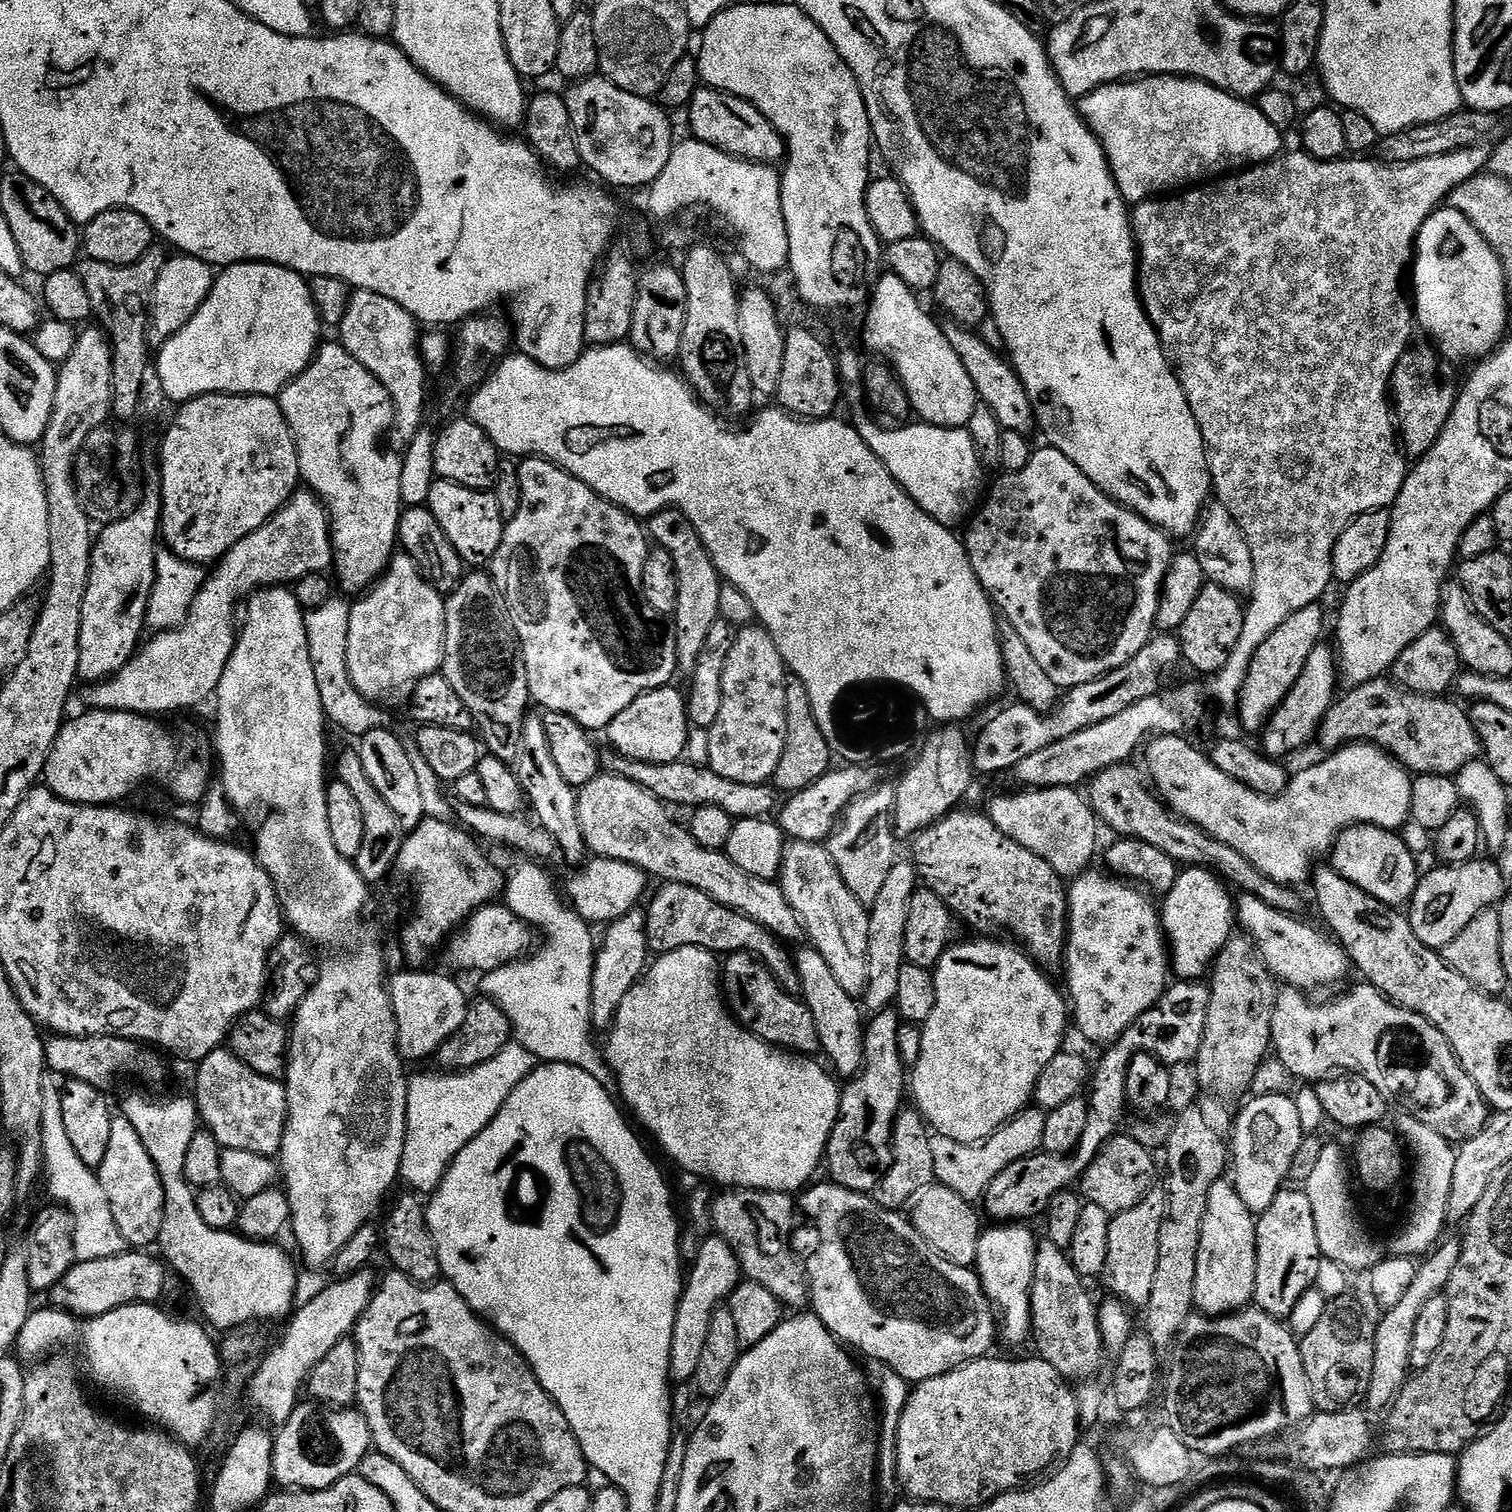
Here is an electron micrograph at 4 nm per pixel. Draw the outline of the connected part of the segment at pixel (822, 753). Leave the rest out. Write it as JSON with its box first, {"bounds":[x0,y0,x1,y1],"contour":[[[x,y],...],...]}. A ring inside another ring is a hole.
{"bounds":[774,674,833,794],"contour":[[[789,674],[786,678],[786,746],[778,762],[774,777],[775,787],[781,793],[791,794],[806,790],[806,786],[818,782],[818,778],[822,778],[833,767],[832,747],[826,734],[822,734],[822,726],[818,726],[818,718],[814,718],[806,686],[802,686],[797,676]]]}

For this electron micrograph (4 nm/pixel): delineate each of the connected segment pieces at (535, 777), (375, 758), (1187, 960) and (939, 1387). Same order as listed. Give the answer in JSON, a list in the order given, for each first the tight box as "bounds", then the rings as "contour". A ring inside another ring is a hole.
[{"bounds":[514,715,589,866],"contour":[[[525,715],[522,726],[522,738],[518,742],[518,754],[514,761],[516,777],[524,791],[527,807],[532,808],[531,815],[535,823],[541,824],[550,834],[550,838],[556,840],[559,855],[564,855],[564,860],[571,866],[580,866],[585,863],[589,855],[586,842],[582,838],[582,826],[578,826],[578,812],[576,806],[577,789],[562,778],[554,758],[550,754],[550,742],[546,742],[546,726],[543,715]]]},{"bounds":[358,728,426,834],"contour":[[[392,728],[370,730],[359,737],[358,751],[362,758],[362,767],[366,770],[366,778],[374,782],[374,790],[386,798],[386,806],[394,810],[394,818],[398,818],[398,826],[406,834],[413,832],[426,819],[422,810],[422,794],[418,791],[418,778],[414,775],[412,752],[395,736]]]},{"bounds":[1159,866,1238,979],"contour":[[[1188,866],[1181,871],[1178,882],[1174,882],[1174,890],[1170,890],[1168,895],[1163,897],[1164,908],[1159,909],[1160,927],[1163,939],[1170,949],[1171,971],[1179,979],[1201,979],[1209,971],[1210,965],[1215,961],[1217,954],[1224,949],[1228,939],[1234,935],[1234,929],[1237,927],[1238,921],[1236,919],[1236,900],[1231,894],[1233,895],[1229,885],[1211,868]]]},{"bounds":[896,1358,1082,1510],"contour":[[[1033,1358],[1033,1360],[992,1359],[972,1360],[968,1364],[958,1366],[938,1378],[923,1380],[921,1384],[915,1385],[909,1391],[906,1410],[902,1410],[900,1421],[898,1422],[898,1438],[896,1439],[898,1482],[900,1483],[901,1493],[909,1501],[921,1504],[941,1504],[945,1510],[952,1509],[952,1506],[964,1506],[972,1508],[972,1510],[978,1510],[982,1506],[989,1504],[990,1501],[997,1500],[1000,1496],[1005,1496],[1007,1492],[1015,1492],[1035,1485],[1041,1478],[1049,1475],[1053,1466],[1063,1464],[1068,1455],[1074,1450],[1074,1446],[1081,1443],[1082,1436],[1080,1436],[1080,1431],[1082,1431],[1082,1425],[1073,1385],[1065,1380],[1062,1374],[1058,1374],[1058,1370],[1054,1370],[1054,1366],[1050,1366],[1050,1362],[1039,1358]]]}]

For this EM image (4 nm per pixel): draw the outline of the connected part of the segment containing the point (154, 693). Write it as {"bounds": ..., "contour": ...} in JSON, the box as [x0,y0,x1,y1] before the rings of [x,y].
{"bounds":[87,490,333,714],"contour":[[[298,490],[292,496],[292,499],[265,522],[261,528],[254,530],[254,534],[250,534],[246,538],[242,538],[242,542],[238,542],[235,546],[215,561],[214,567],[211,569],[210,575],[205,579],[204,584],[198,590],[198,594],[194,598],[194,602],[188,611],[188,619],[178,628],[170,628],[160,630],[155,633],[153,640],[145,639],[142,647],[129,660],[128,664],[122,666],[122,670],[115,672],[112,677],[102,680],[91,685],[92,688],[88,692],[87,707],[92,710],[111,710],[114,712],[139,712],[141,714],[160,714],[156,712],[180,712],[183,708],[196,708],[203,700],[211,701],[216,694],[216,687],[222,678],[222,674],[226,670],[226,662],[230,662],[230,654],[236,649],[236,637],[238,635],[238,616],[236,620],[236,600],[243,601],[252,595],[257,589],[269,586],[292,586],[297,580],[300,580],[306,574],[314,574],[315,572],[327,573],[333,567],[332,562],[332,526],[328,519],[328,509],[324,507],[323,500],[311,490]]]}

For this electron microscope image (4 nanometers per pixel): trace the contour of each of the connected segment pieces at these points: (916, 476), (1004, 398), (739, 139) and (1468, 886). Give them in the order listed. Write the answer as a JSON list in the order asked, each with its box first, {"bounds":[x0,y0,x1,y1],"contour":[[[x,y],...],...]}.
[{"bounds":[855,418,986,529],"contour":[[[868,418],[859,421],[855,427],[866,446],[874,450],[886,470],[890,470],[890,474],[910,494],[910,498],[914,498],[919,508],[926,510],[926,514],[933,516],[940,524],[955,529],[956,524],[963,525],[973,515],[981,499],[980,483],[986,472],[980,463],[980,455],[967,427],[937,428],[935,424],[915,423],[884,428],[875,419]]]},{"bounds":[953,330,1037,433],"contour":[[[960,330],[960,333],[954,336],[953,344],[960,361],[966,366],[976,386],[976,393],[983,407],[992,411],[994,418],[998,418],[1000,427],[1005,432],[1031,433],[1031,428],[1037,427],[1036,408],[1032,404],[1031,397],[1028,396],[1028,390],[1021,376],[1003,355],[1000,357],[982,337],[975,336],[972,332],[975,331]]]},{"bounds":[686,86,786,165],"contour":[[[701,86],[696,91],[694,98],[688,103],[686,109],[688,124],[692,127],[691,135],[695,139],[706,142],[718,150],[722,150],[731,156],[737,156],[740,160],[752,160],[755,164],[775,165],[776,160],[783,161],[786,156],[786,145],[783,138],[774,130],[774,126],[762,115],[750,102],[738,98],[729,92],[723,92],[717,88]]]},{"bounds":[1406,858,1505,950],"contour":[[[1483,858],[1465,864],[1436,866],[1433,872],[1425,871],[1421,875],[1406,915],[1414,934],[1418,934],[1418,942],[1442,950],[1454,942],[1454,938],[1458,938],[1458,934],[1462,934],[1462,930],[1466,930],[1466,926],[1478,918],[1478,914],[1499,905],[1505,891],[1504,876],[1499,866]]]}]

